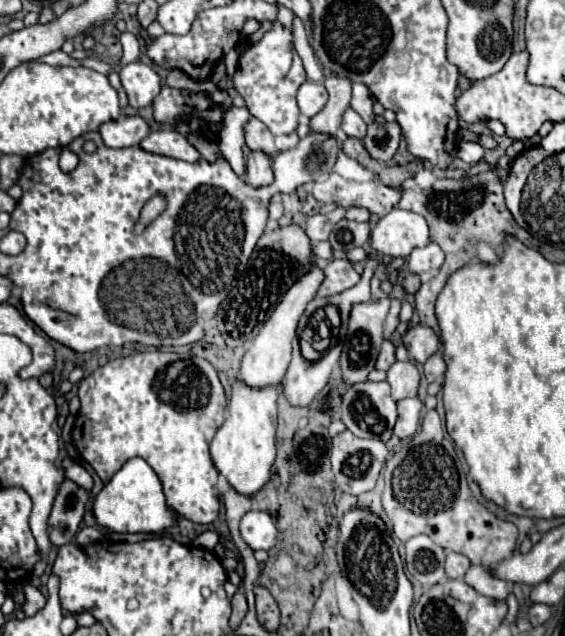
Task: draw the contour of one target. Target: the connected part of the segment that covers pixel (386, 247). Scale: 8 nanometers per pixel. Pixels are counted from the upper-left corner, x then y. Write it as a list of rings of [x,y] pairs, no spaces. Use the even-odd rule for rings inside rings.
[[[394,208],[382,216],[370,234],[372,250],[390,258],[408,258],[414,248],[426,246],[428,242],[426,220],[402,208]]]

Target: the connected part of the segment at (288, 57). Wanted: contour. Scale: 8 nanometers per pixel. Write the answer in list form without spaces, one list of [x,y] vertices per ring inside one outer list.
[[[274,22],[274,28],[270,32],[266,32],[258,44],[252,44],[242,54],[238,70],[234,74],[234,88],[246,100],[246,108],[250,110],[250,114],[254,118],[262,120],[274,136],[292,134],[298,126],[300,110],[296,104],[296,92],[306,78],[290,80],[292,62],[294,62],[292,32],[282,28],[280,22]]]

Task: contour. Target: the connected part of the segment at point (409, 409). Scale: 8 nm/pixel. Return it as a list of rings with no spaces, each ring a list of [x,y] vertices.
[[[404,398],[398,402],[398,420],[394,426],[394,436],[410,438],[416,434],[420,424],[422,402],[418,398]]]

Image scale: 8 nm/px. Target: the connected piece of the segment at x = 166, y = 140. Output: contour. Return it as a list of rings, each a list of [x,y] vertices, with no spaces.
[[[174,130],[150,132],[146,140],[142,140],[140,148],[150,154],[168,156],[168,158],[176,158],[184,162],[196,162],[200,158],[198,150],[182,134],[174,134]]]

